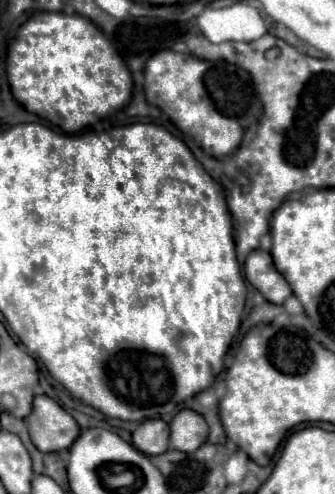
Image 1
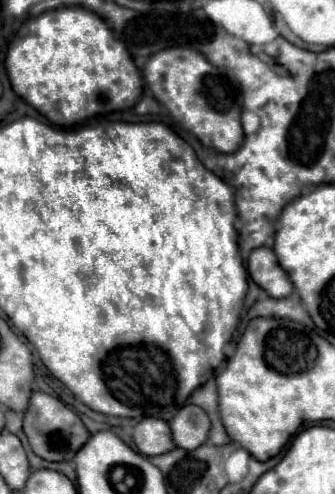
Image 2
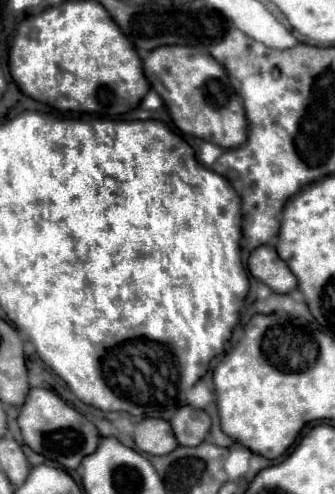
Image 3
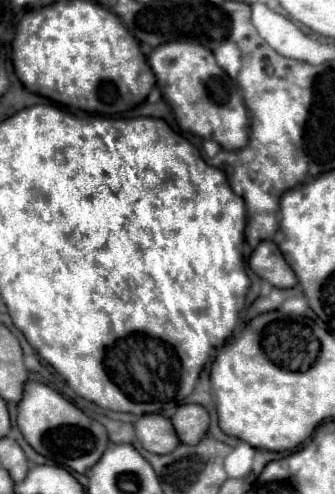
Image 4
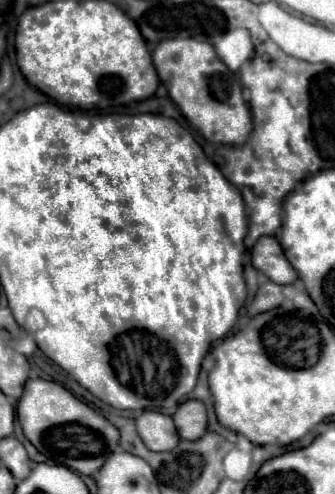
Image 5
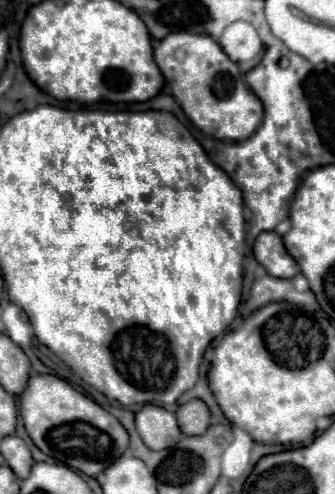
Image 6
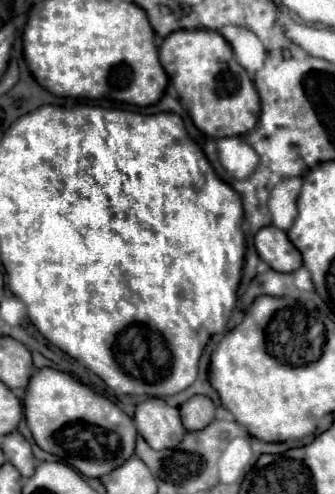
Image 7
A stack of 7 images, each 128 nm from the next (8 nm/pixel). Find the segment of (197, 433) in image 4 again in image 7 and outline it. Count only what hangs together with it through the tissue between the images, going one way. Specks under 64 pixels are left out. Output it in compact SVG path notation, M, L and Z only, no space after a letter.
M192 396L180 406L182 424L186 430L202 430L214 420L214 402L208 396Z

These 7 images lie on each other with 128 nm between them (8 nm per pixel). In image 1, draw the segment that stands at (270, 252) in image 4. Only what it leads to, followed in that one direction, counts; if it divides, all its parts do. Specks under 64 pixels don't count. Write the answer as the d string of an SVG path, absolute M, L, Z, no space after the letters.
M254 250L244 262L244 272L248 282L262 292L262 296L268 302L282 304L288 296L292 296L292 290L284 276L274 268L272 256L266 250Z

